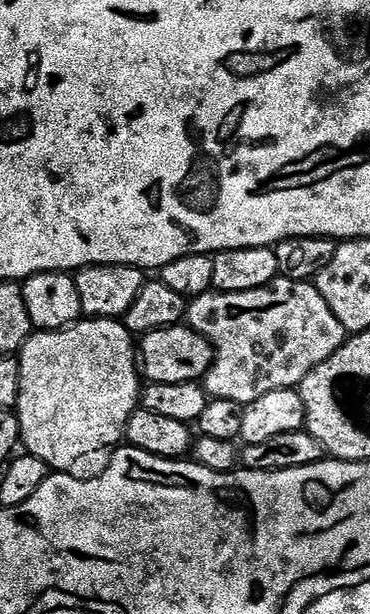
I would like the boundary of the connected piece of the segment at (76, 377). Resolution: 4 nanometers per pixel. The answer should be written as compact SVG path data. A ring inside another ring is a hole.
M83 318L60 332L36 331L18 352L17 359L19 438L22 447L30 455L41 458L48 469L70 469L74 460L91 456L102 448L114 449L124 439L129 418L141 404L141 373L136 337L123 325L122 319Z

